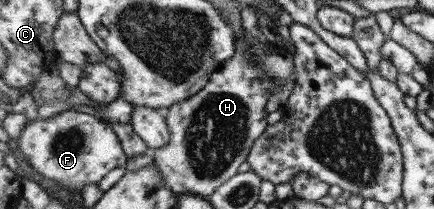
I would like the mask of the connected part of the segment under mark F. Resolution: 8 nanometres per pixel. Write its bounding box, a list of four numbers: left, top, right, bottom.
[17,109,129,193]

